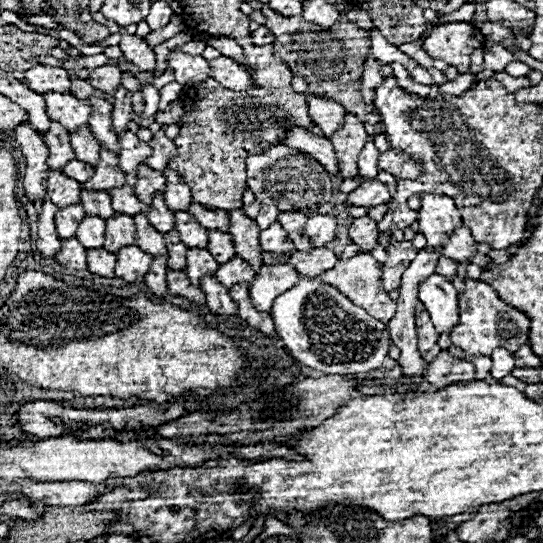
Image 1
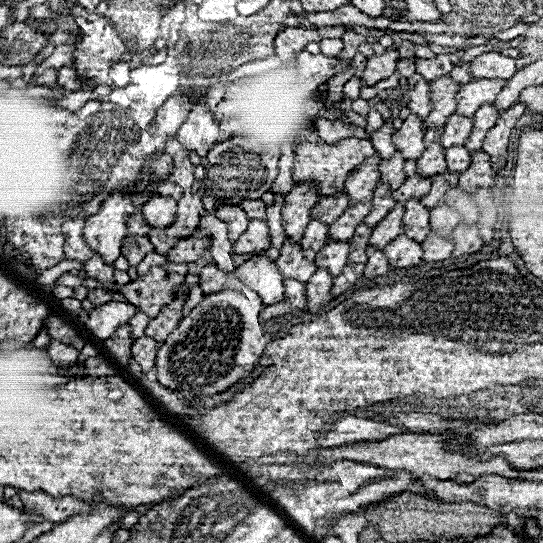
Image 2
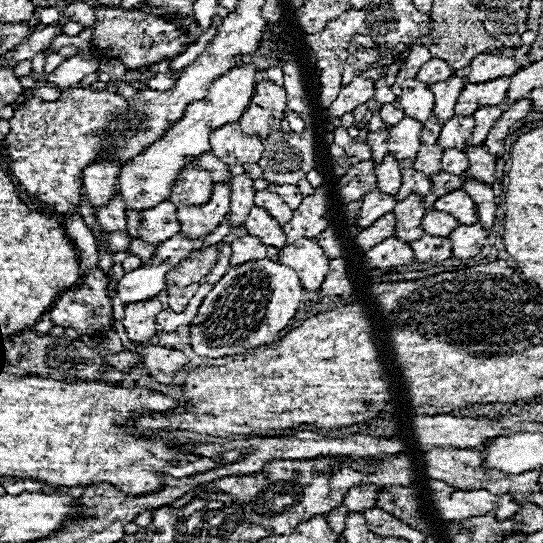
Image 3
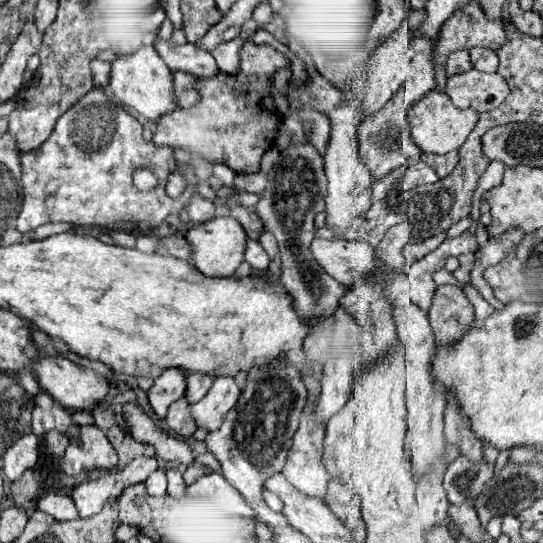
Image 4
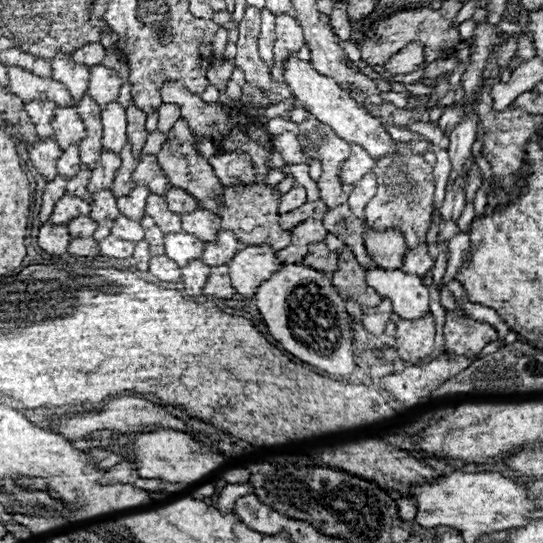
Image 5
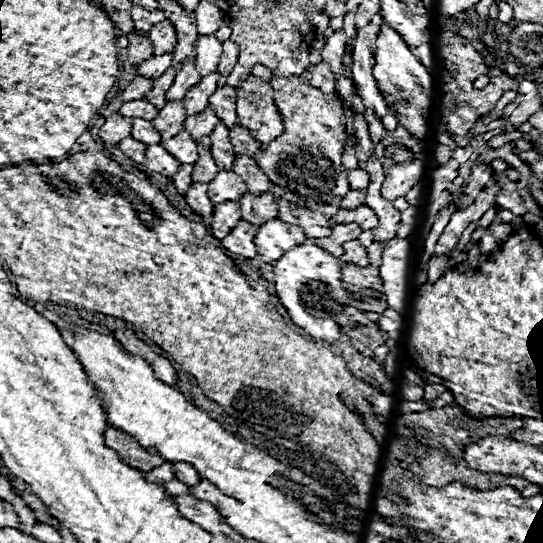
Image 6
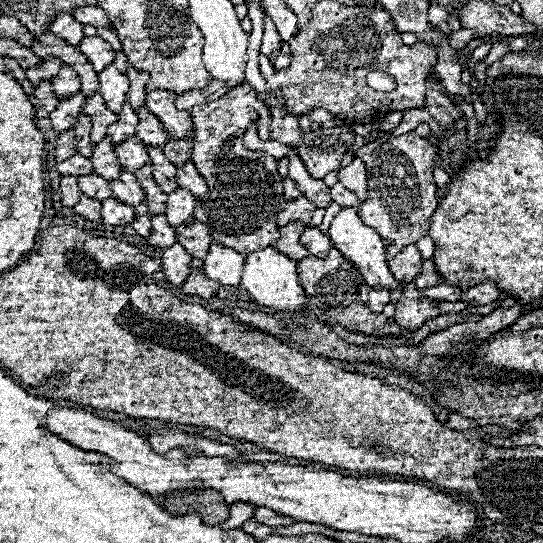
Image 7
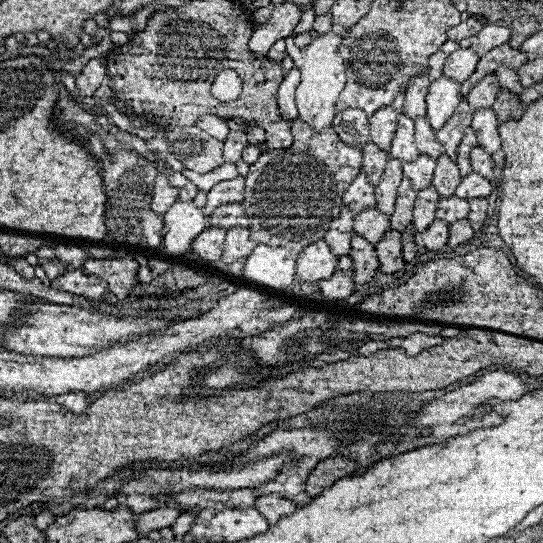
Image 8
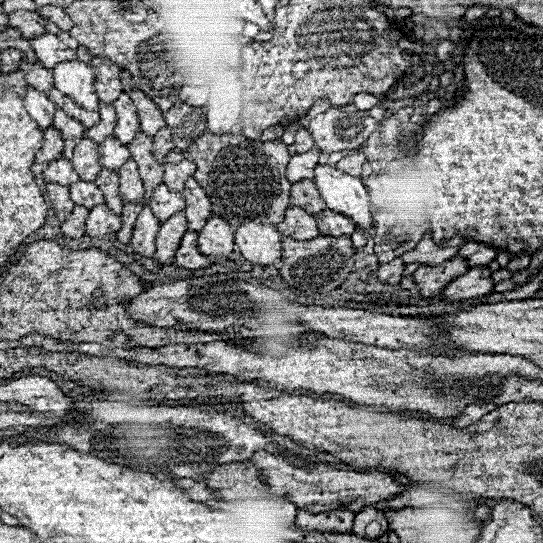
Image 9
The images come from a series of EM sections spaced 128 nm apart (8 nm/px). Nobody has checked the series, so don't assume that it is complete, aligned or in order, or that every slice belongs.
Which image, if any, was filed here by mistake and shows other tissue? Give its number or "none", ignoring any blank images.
4

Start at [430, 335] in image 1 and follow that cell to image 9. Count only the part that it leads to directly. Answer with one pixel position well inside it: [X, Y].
[429, 280]

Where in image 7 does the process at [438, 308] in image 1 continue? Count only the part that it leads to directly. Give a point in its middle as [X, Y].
[359, 245]

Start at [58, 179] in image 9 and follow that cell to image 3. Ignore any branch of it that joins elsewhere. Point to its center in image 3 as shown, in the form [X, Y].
[457, 204]

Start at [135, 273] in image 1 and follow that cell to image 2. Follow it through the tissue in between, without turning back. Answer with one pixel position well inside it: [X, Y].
[403, 254]

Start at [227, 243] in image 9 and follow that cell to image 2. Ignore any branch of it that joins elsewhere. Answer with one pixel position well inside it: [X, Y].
[258, 273]

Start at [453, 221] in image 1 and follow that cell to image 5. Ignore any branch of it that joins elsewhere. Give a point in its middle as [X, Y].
[332, 106]

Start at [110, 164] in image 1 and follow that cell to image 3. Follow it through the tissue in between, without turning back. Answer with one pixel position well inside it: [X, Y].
[428, 162]

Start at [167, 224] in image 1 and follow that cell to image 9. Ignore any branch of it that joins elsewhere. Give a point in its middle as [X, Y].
[112, 155]

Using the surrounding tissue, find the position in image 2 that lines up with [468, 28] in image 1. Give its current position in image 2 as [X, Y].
[74, 45]

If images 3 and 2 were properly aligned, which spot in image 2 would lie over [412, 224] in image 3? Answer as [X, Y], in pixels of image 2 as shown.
[424, 213]

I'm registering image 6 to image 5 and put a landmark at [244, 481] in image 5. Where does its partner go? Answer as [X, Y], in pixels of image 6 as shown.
[175, 476]

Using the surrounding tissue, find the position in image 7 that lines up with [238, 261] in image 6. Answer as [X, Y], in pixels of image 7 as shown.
[210, 306]

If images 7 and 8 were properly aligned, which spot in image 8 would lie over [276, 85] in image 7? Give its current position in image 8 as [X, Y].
[255, 84]

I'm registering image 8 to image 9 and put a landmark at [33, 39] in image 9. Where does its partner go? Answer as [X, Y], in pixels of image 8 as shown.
[492, 46]

